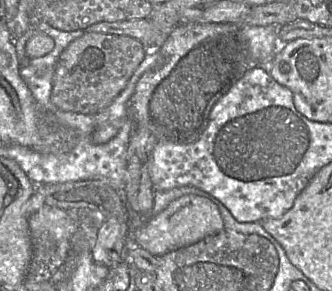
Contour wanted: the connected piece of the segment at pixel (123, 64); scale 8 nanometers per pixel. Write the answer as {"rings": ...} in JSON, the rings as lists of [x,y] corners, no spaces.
{"rings":[[[85,33],[59,55],[53,75],[52,105],[87,115],[102,111],[124,90],[145,55],[146,48],[130,36]]]}

